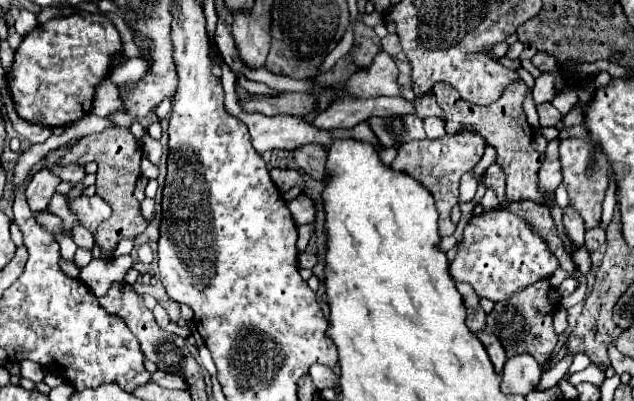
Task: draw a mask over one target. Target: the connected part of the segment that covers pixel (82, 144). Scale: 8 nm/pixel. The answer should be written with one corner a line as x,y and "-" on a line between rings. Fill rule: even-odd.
105,129
99,135
87,135
81,137
73,147
71,153
67,153
67,157
61,161
63,165
67,165
67,161
97,161
99,169
97,169
97,195
101,195
113,209
111,217
107,221
103,221
95,233
95,241
101,245
105,257
109,257
109,253
117,247
117,243
121,239
135,239
137,235
141,235
147,229
147,219
141,213
141,201
135,199
133,189
137,179
141,177
141,169
139,169
139,161
141,161
141,147
135,141
135,137
131,135
129,129

